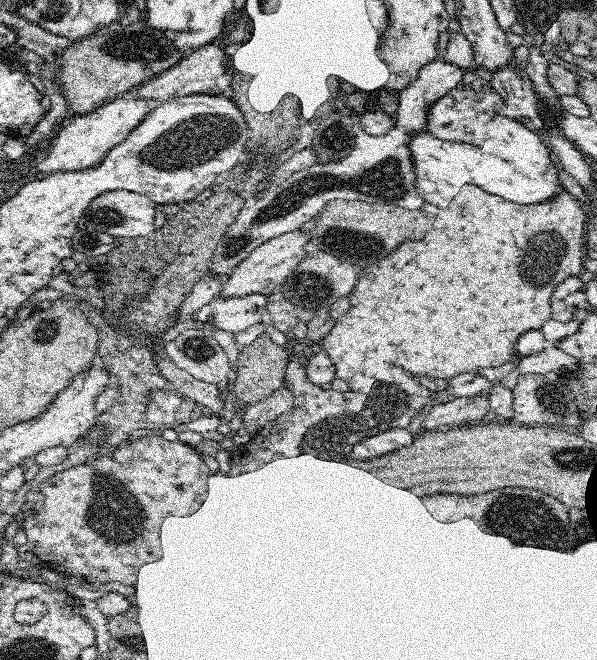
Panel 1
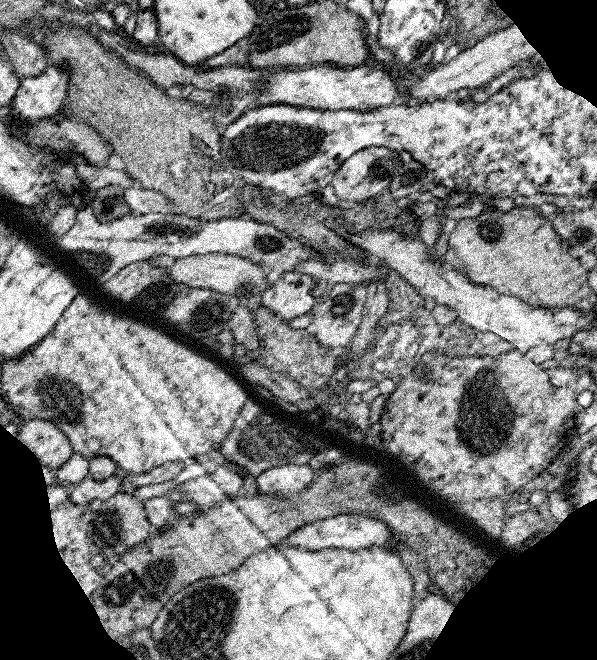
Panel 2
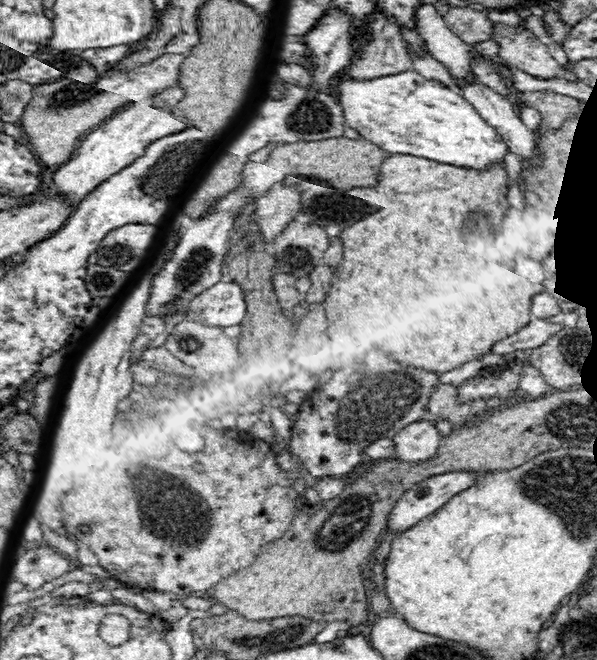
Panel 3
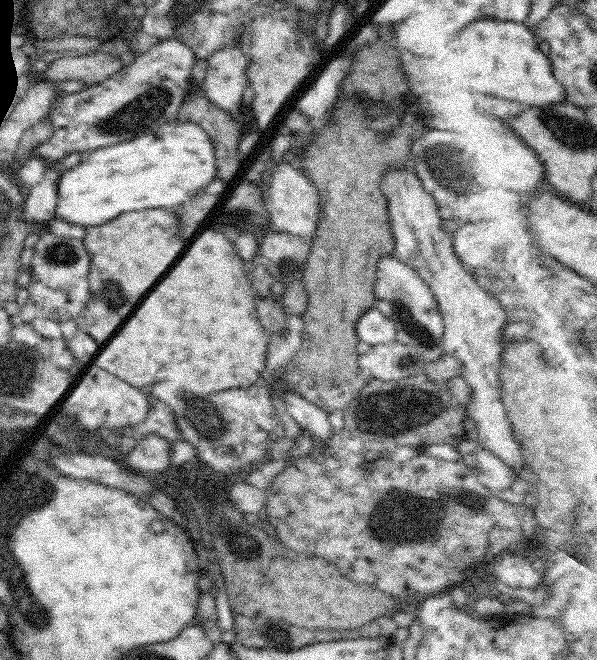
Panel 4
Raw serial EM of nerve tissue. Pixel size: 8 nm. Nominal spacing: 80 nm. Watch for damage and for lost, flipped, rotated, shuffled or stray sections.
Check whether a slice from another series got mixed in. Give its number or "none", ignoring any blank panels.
none

